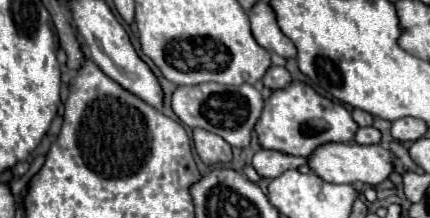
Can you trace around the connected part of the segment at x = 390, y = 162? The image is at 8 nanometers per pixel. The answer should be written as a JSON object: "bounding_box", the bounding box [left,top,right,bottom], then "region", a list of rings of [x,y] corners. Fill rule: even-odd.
{"bounding_box":[308,142,396,186],"region":[[[350,142],[350,144],[324,144],[308,160],[310,160],[310,168],[314,170],[314,174],[318,174],[326,182],[332,182],[332,184],[362,182],[362,184],[368,184],[368,186],[378,186],[386,178],[392,176],[396,158],[390,150],[382,148],[380,144],[378,146],[362,146],[362,144]]]}

